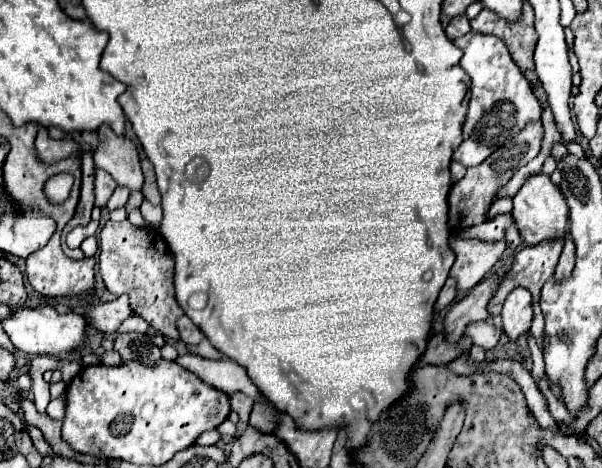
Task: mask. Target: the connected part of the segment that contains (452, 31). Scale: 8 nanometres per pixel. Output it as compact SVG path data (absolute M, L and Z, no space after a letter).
M452 18L450 20L450 24L446 26L446 36L450 38L450 40L454 40L454 38L460 38L460 36L464 36L466 32L468 32L470 28L468 28L468 18Z

